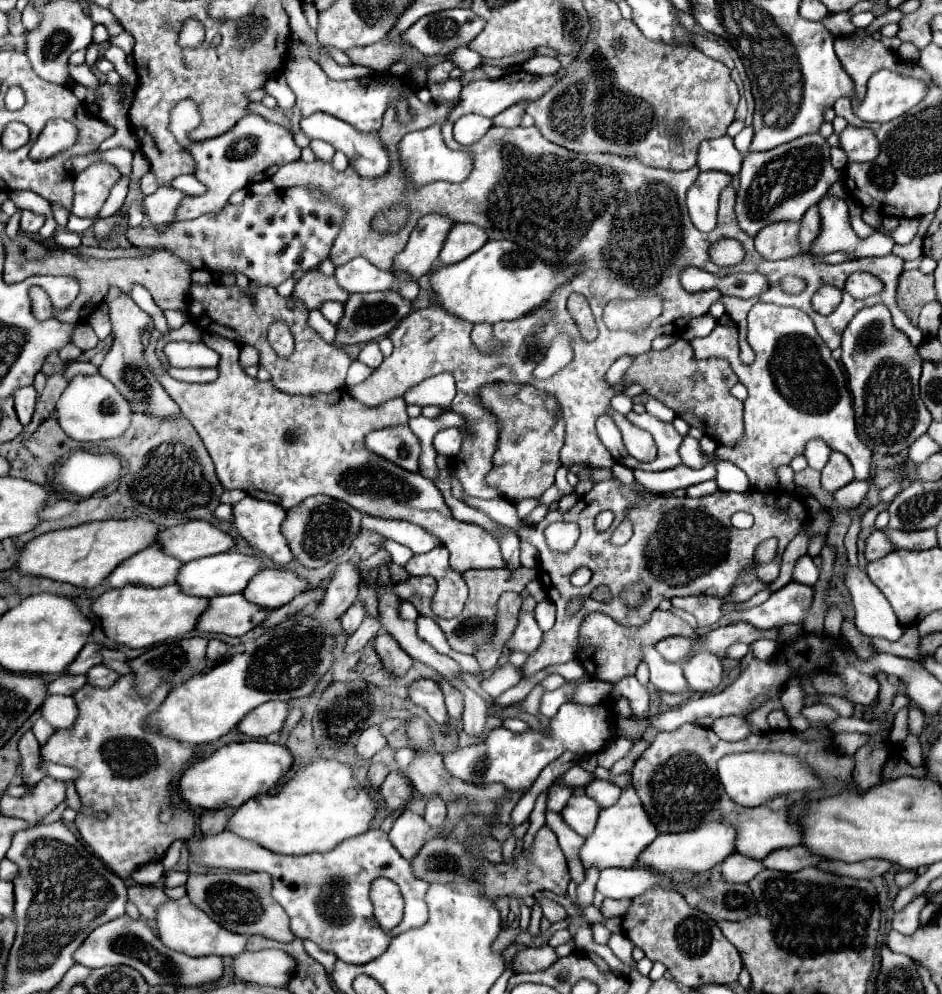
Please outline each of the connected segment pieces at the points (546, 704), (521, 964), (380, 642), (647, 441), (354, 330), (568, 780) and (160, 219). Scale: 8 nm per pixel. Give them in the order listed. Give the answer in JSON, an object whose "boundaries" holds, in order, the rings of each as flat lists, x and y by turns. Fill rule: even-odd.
{"boundaries":[[[590,677,580,679,580,681,570,681,570,683,568,683,566,687,562,687,562,689,556,689,556,691,548,691,548,693,544,693,542,703,540,703,540,713,546,715,546,717,554,717,556,711,558,711,558,707,560,707,562,703,568,701,568,693,572,691,574,683,582,683,582,681,588,681,588,679,590,679]],[[549,945,540,947,540,949,522,949,516,953,512,961,512,971,514,973,532,973,550,967,556,961,554,948]],[[380,631,378,637,374,639,374,643,376,643,374,645,376,655,390,675,402,677,404,673,408,673,408,669,412,667,412,657,408,657,408,653,404,653,400,649,400,645,392,637,388,637,388,633]],[[612,415,612,417,616,419,616,425,622,431,628,453,638,461,652,461,656,457,656,445,652,441,652,437,646,431,642,431,640,427,626,421,626,417,622,417,622,415]],[[394,291,384,293,354,293,344,303,344,315,340,317,336,329,336,345,356,345,356,343,368,343,378,337,388,335,400,319,404,319,410,313,410,301,402,299]],[[574,765,565,774,561,775,556,781,564,783,575,790,578,787,587,786,594,779,595,777,593,777,579,765]],[[160,187,154,195,148,195,144,199,144,211,154,225,168,225,174,221,176,205,182,199,184,199,182,191,176,191,172,187]]]}

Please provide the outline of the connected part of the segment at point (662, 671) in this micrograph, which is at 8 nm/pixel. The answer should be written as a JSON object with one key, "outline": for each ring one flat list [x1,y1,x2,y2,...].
{"outline":[[652,645,642,647,642,661,648,665,650,683,656,689,668,691,668,693,680,693,688,689,688,683,684,681,684,675,682,675,682,665,664,661,664,657,660,657,660,653]]}

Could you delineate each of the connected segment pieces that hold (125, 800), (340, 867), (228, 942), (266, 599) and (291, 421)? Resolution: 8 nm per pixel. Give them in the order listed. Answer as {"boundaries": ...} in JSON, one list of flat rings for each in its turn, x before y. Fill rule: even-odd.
{"boundaries":[[[130,673,120,675,116,679,116,685,112,685,108,689,84,685,82,689,78,689,74,693,74,701,78,707,76,723,68,729,58,729,40,749,40,753,46,761,72,767,80,773,80,777,74,781,74,785,76,785,76,791,78,791,84,807,90,807,94,811,108,811,108,819,104,819,104,821,80,811,74,823,76,823,82,839,90,845,90,849,122,879,128,879,134,873,134,869,138,869,140,865,160,861,174,839,190,839,194,835,194,815,192,813,184,813,184,811,176,809,176,817,166,825,160,823,160,819,158,819,160,809,164,805,170,805,170,789,172,789,170,785,174,785,178,781,178,777,182,775,184,767,194,761,194,747,160,737,158,733,144,731,146,715,150,715,152,711,156,711,160,707,160,703,168,695,168,691,170,691,170,683,162,683,160,687,154,689,154,693,150,697,140,697,134,691]],[[378,827,338,843,332,851,308,855,276,855,228,831,218,833,216,837,198,837,196,841,186,841,186,847,194,855,194,861,206,867,270,873,274,887,272,897,288,913,292,933,298,939,314,941,322,951,336,955,344,963,362,965,380,957,388,949,392,937,408,929,416,929,428,919,424,901,428,883,412,877,410,861,406,861,392,847,386,833,382,833],[376,877,386,877,400,885,402,897,406,901,404,919,390,933,384,933,378,927,374,915,370,915,368,889]],[[188,897,162,903,156,909,156,929,158,929,160,941,168,949,186,953,190,957,204,957,204,955,220,955,220,957,228,955,228,957,236,957,238,953,244,951,246,939,248,939,248,937,240,937,240,935,230,933,224,927,216,925,206,913,202,913,202,909,196,909,196,905,192,905]],[[264,569,248,581,242,595,254,605,278,609,306,589,306,583,288,569]],[[204,333,202,341,220,355,216,381,198,385,198,383,180,383,170,375,158,375,156,379,164,387,164,391,178,403,182,415,192,423,192,427,202,437,216,465,216,475,224,489,242,489,250,497,278,503,284,509,296,507,300,505,300,501,312,495,336,497,372,517,406,519,428,529,432,535,436,535,442,541,442,545,446,545,446,549,450,551,450,567,458,573,480,569,480,567,486,569,506,567,500,555,498,541,492,535,488,535,482,527,456,521,450,515,450,509,444,503,442,493,436,489,436,485,430,479,422,477,420,473,400,469,388,461,382,461,380,457,364,449,366,433,374,429,408,425,404,399,392,399,378,407,366,407,354,401,346,389,342,389,340,393,328,393,324,397,296,397,296,395,280,393,272,385,272,381,264,383,258,379,250,379,240,369,236,341,214,333]]]}

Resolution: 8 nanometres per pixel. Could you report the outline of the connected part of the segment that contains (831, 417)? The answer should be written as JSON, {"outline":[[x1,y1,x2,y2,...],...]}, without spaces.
{"outline":[[756,303,750,309,748,343,756,353,752,365,742,365,738,353,732,355,730,349,724,349,724,335,726,329,716,325,708,337,692,341,696,359,726,359,738,381,748,389,748,399,744,401,744,435,734,447,719,445,715,453,718,459,736,463,748,475,752,489,772,491,778,481,776,469,790,465,796,455,802,455,808,441,822,439,832,451,840,451,850,459,856,479,870,479,872,451,856,437,852,397,844,371,834,359,830,365,830,349,804,311,772,303]]}

